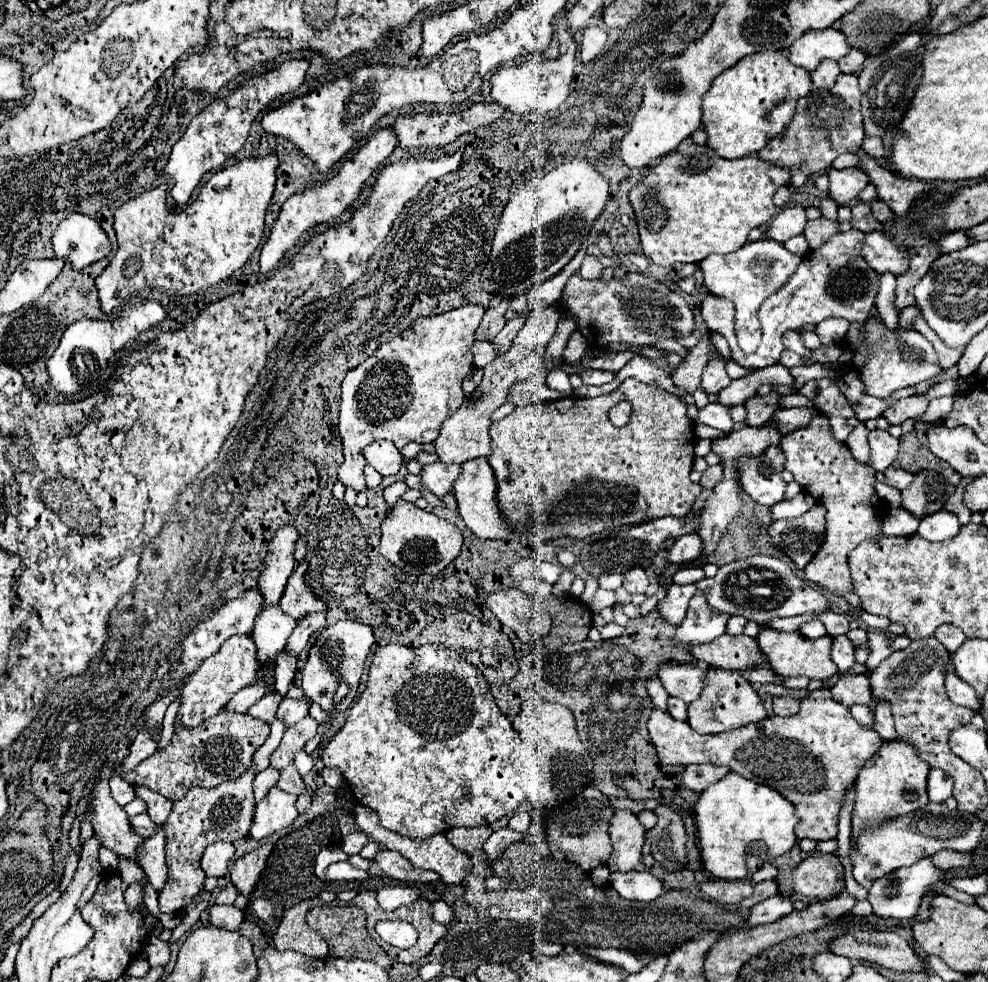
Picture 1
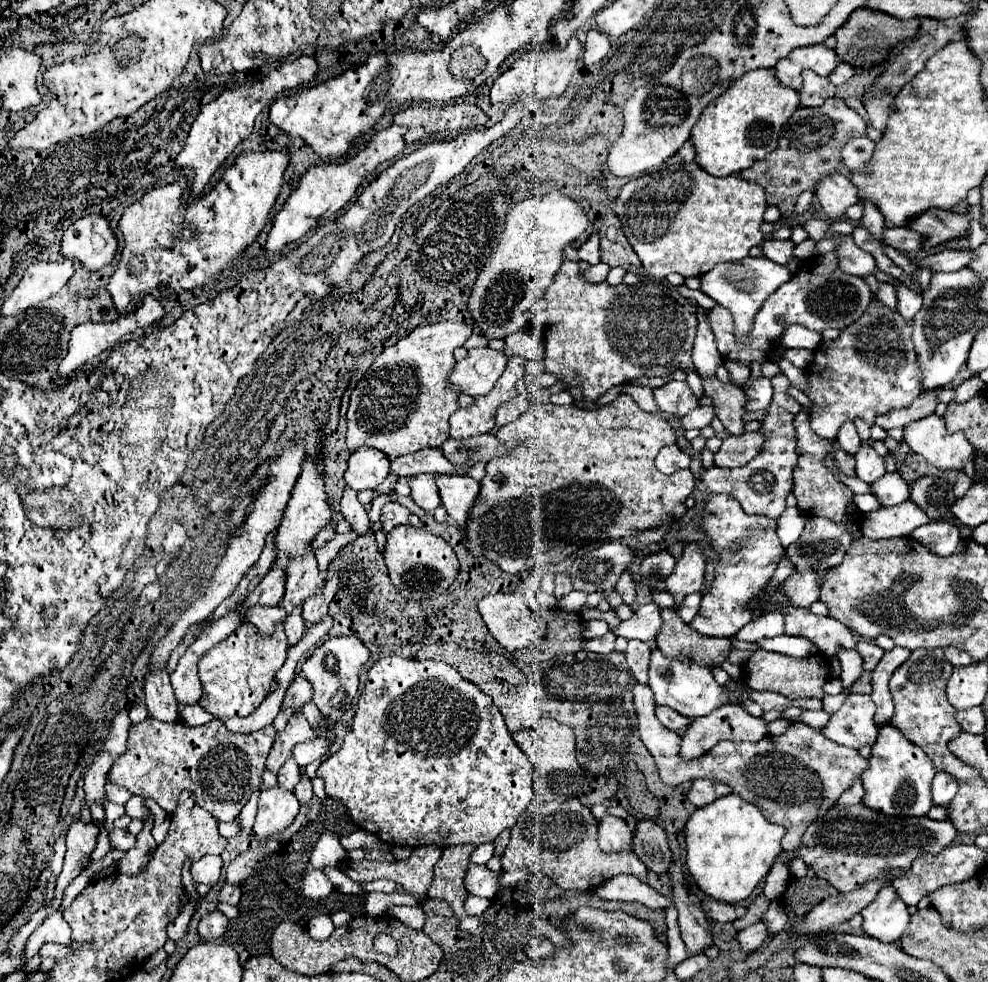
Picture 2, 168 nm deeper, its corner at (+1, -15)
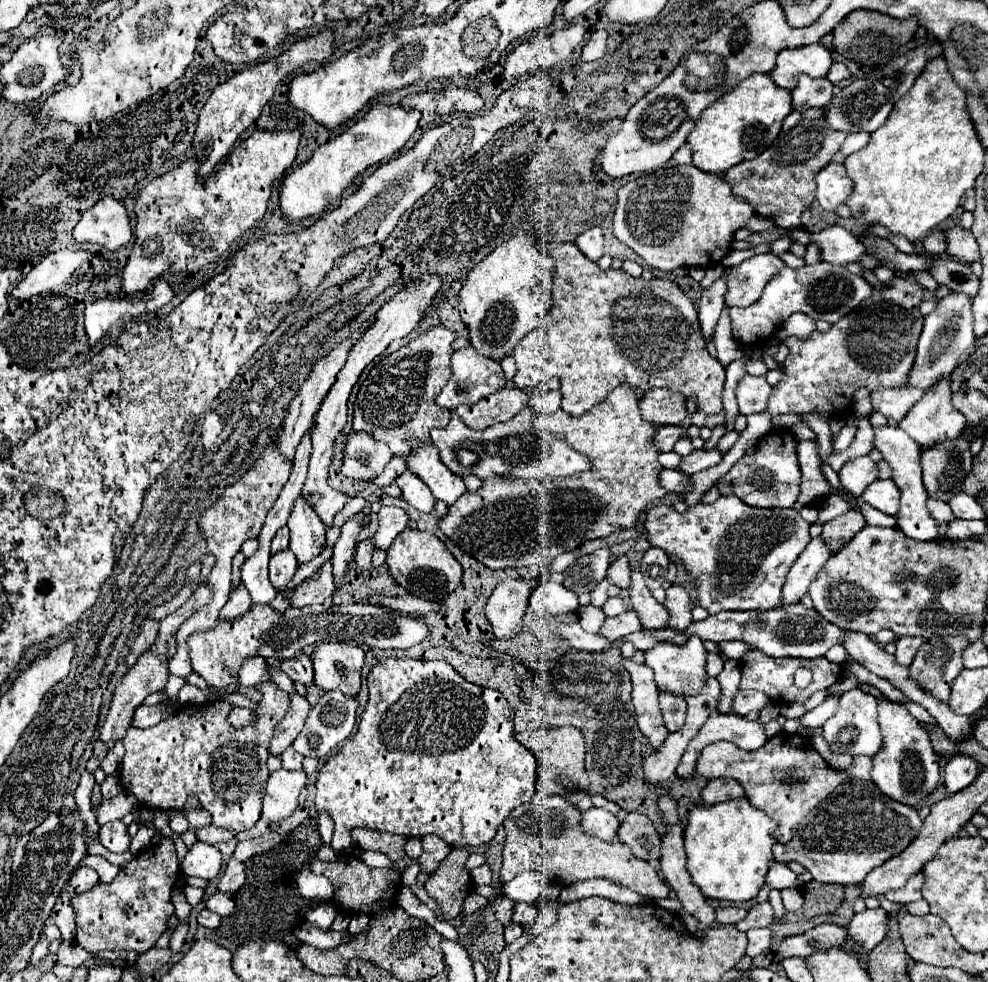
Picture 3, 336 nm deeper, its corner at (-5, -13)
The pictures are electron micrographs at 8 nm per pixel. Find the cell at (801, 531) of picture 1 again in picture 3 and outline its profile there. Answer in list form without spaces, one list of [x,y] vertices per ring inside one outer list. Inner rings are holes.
[[[850,509],[846,515],[840,515],[822,525],[820,539],[828,545],[830,553],[838,553],[846,541],[850,541],[862,527],[866,525],[862,513],[858,509]]]

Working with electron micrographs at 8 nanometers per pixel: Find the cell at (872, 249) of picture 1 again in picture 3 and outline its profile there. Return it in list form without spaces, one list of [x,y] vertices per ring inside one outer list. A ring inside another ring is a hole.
[[[832,225],[820,233],[812,233],[812,243],[820,245],[822,259],[832,265],[846,267],[850,263],[856,263],[866,253],[866,247],[840,225]]]

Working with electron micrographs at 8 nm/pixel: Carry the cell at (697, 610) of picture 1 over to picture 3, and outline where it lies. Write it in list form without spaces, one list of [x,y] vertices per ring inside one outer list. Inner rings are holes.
[[[730,495],[730,497],[718,497],[712,505],[694,505],[690,507],[686,513],[678,513],[674,507],[668,505],[656,505],[648,511],[646,515],[646,533],[648,533],[648,541],[652,547],[660,547],[666,549],[666,553],[670,557],[678,557],[686,569],[690,571],[692,577],[696,577],[696,585],[698,585],[698,603],[708,611],[708,613],[720,613],[720,611],[760,611],[760,609],[774,609],[780,603],[780,591],[786,579],[788,569],[792,567],[792,563],[798,559],[798,555],[804,551],[804,547],[810,543],[810,523],[806,523],[798,511],[794,509],[758,509],[758,507],[750,507],[746,503],[742,503],[738,497]]]

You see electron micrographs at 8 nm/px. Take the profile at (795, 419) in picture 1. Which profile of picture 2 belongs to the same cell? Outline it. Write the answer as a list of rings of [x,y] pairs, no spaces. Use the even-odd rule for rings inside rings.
[[[744,433],[744,435],[730,435],[724,439],[718,453],[714,453],[714,467],[742,467],[746,465],[756,453],[760,453],[760,447],[764,443],[764,437],[756,433]]]

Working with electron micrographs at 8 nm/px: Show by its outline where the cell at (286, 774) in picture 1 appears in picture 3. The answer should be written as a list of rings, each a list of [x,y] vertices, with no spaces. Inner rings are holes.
[[[290,747],[290,749],[286,749],[286,751],[282,753],[282,767],[284,767],[286,771],[302,769],[302,759],[304,759],[304,757]]]

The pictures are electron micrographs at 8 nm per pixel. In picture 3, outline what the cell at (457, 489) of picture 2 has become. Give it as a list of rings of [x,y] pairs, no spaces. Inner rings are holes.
[[[412,441],[412,453],[406,457],[408,467],[414,475],[418,475],[434,493],[438,501],[444,501],[448,507],[456,503],[460,495],[466,493],[464,479],[450,473],[446,465],[442,465],[438,451],[430,447],[418,445],[418,441]]]

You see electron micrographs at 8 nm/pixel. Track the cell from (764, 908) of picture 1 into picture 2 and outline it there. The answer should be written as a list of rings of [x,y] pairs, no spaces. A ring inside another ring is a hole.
[[[758,921],[758,923],[754,923],[748,929],[738,933],[738,943],[740,943],[744,953],[752,953],[752,951],[756,951],[762,945],[766,935],[768,935],[766,933],[766,925],[762,921]]]

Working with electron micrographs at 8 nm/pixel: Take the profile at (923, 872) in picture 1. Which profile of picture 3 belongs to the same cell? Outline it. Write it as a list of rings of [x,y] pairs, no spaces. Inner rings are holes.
[[[882,907],[866,909],[854,915],[854,919],[848,925],[848,933],[850,937],[858,937],[858,941],[866,945],[866,953],[870,953],[888,933],[888,923],[890,923],[890,913],[886,909]]]

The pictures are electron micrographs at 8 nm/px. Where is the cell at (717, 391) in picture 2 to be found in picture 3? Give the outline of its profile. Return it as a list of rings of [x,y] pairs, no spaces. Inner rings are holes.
[[[546,243],[542,249],[556,263],[552,309],[544,317],[542,327],[528,333],[512,353],[518,367],[514,375],[514,383],[518,387],[536,387],[536,383],[540,381],[560,377],[562,409],[570,415],[584,415],[586,411],[594,409],[608,397],[614,387],[622,383],[638,385],[644,391],[654,387],[666,387],[674,393],[682,393],[688,399],[696,395],[698,409],[708,415],[724,411],[724,367],[706,351],[696,309],[676,283],[668,279],[634,279],[622,269],[602,271],[594,261],[582,255],[574,243]]]

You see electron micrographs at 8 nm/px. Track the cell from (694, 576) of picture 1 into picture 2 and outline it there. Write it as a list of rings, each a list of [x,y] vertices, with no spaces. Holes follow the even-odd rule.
[[[652,591],[652,601],[658,607],[674,607],[674,597],[668,591]]]

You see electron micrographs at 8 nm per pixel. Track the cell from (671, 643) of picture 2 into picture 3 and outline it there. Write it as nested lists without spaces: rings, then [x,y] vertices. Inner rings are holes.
[[[638,571],[632,573],[632,583],[628,591],[630,591],[630,601],[634,611],[638,613],[638,617],[642,617],[644,629],[668,629],[670,613],[662,603],[658,603],[652,597],[650,589],[644,585],[642,573]]]

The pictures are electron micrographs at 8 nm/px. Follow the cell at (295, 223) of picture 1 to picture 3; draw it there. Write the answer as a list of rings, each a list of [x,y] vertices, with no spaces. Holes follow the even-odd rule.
[[[374,105],[360,121],[356,121],[350,129],[340,133],[338,137],[324,143],[310,161],[290,173],[280,187],[280,211],[286,223],[298,223],[302,219],[320,215],[326,207],[334,205],[338,197],[352,185],[358,173],[364,173],[374,163],[380,163],[394,153],[398,153],[410,135],[418,127],[420,113],[404,111],[398,105]]]

